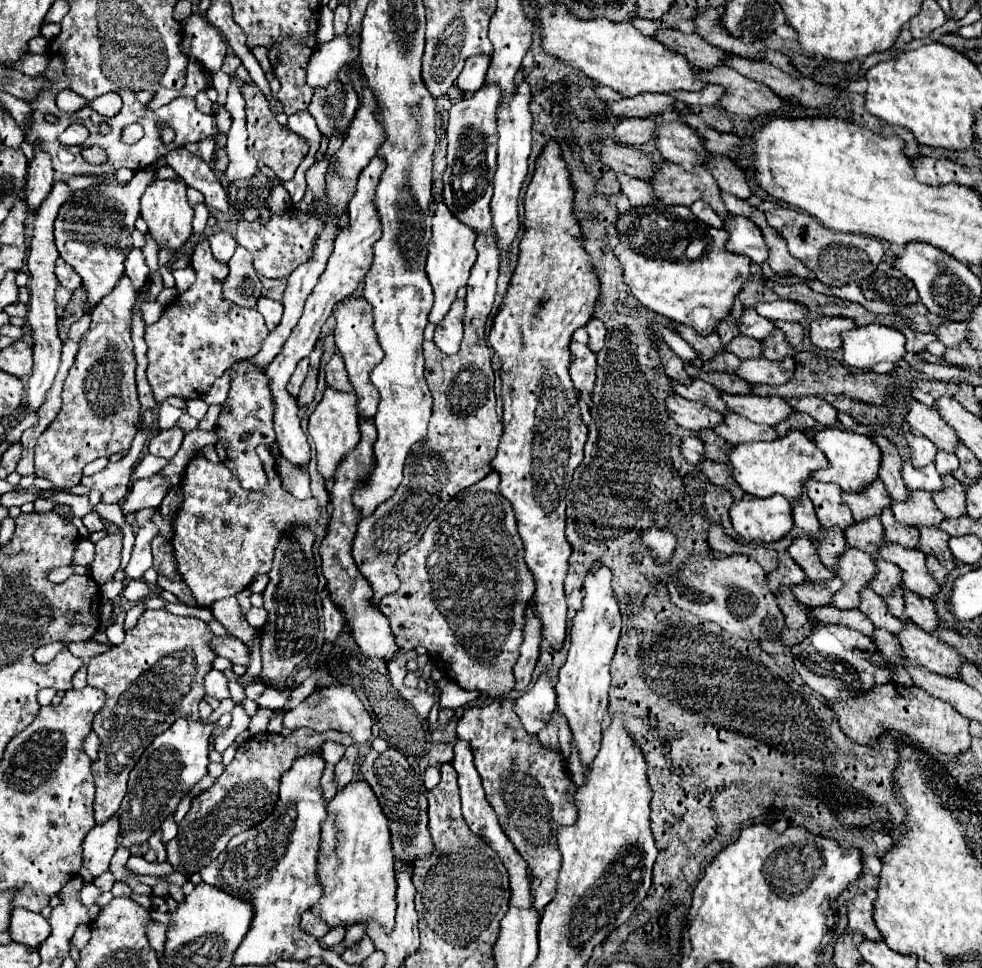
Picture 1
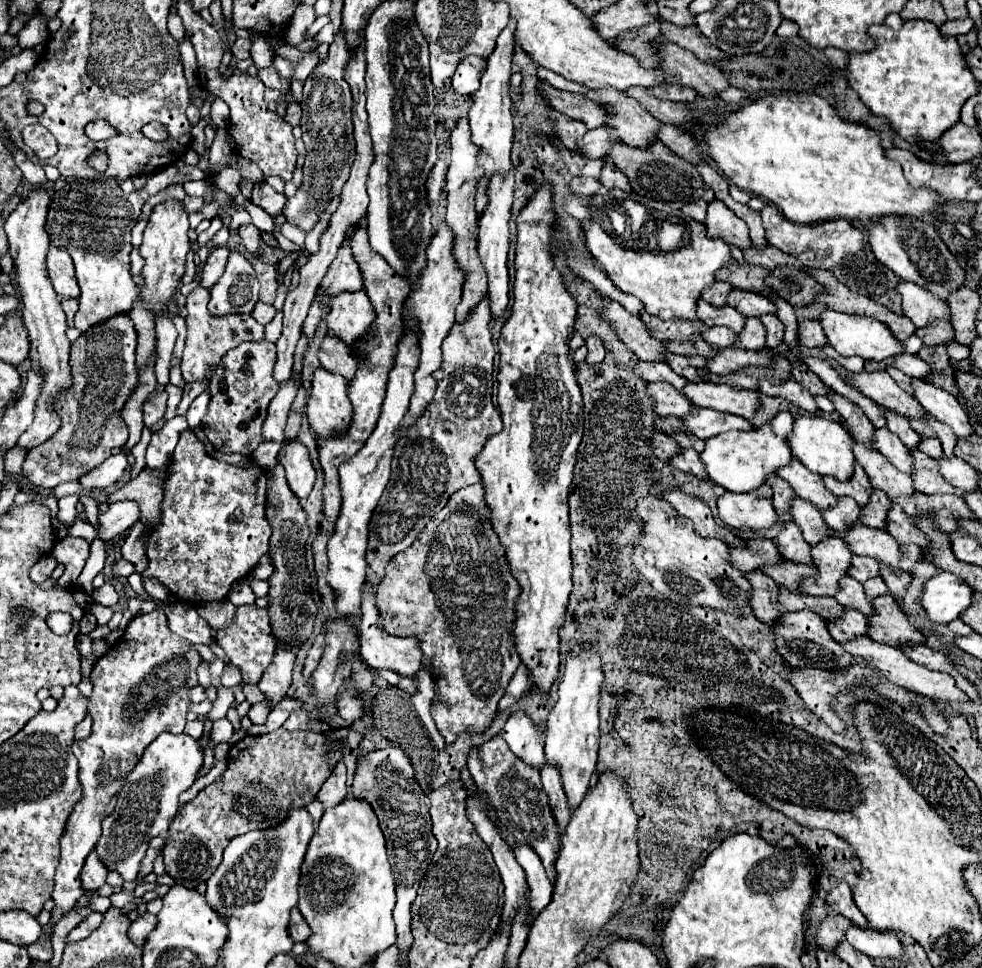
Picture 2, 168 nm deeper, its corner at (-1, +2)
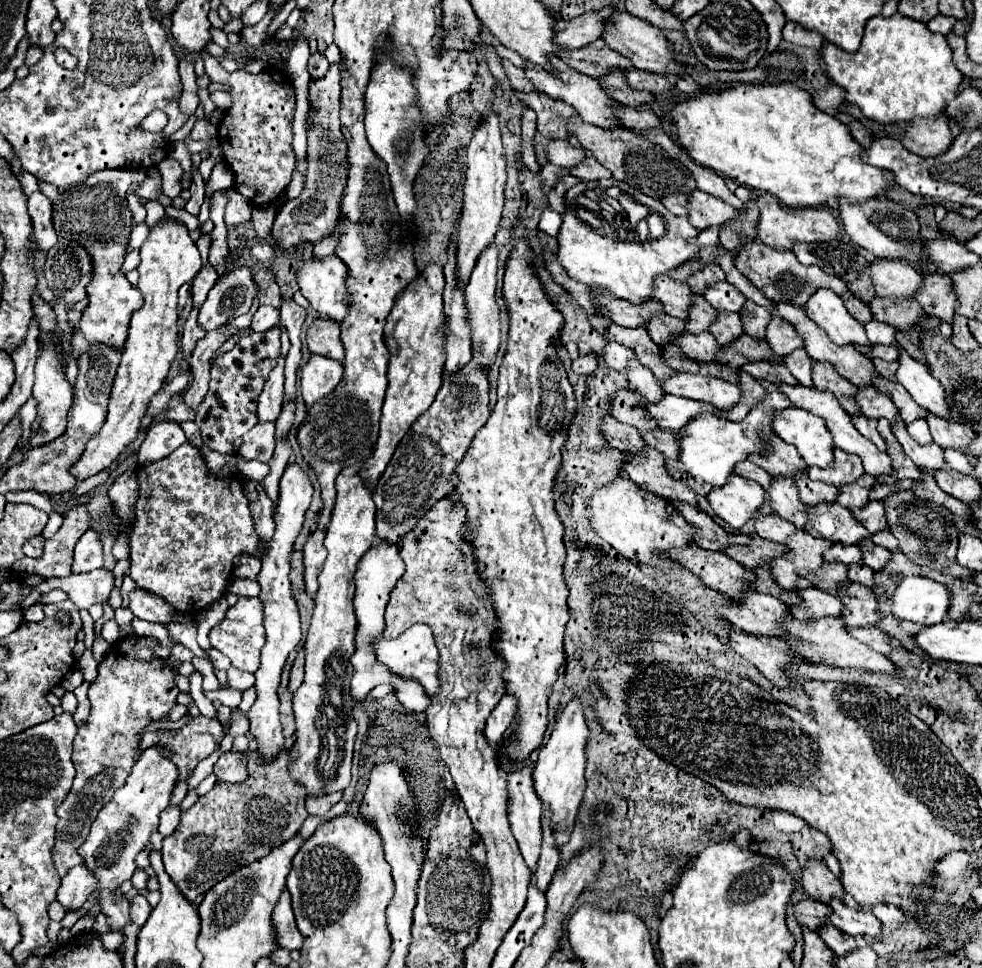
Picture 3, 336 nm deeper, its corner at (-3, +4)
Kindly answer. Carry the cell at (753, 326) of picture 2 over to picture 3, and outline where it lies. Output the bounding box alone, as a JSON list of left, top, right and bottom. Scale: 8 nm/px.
[710,311,742,345]

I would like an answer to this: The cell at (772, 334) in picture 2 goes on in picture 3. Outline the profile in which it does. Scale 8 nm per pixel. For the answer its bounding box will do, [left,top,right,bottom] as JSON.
[740,299,772,339]

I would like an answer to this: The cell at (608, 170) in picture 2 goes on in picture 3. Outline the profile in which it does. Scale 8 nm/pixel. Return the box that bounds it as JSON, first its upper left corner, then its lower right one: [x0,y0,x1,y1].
[570,157,610,181]

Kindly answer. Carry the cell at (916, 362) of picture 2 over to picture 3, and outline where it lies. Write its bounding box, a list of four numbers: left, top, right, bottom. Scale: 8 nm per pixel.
[856,345,896,361]

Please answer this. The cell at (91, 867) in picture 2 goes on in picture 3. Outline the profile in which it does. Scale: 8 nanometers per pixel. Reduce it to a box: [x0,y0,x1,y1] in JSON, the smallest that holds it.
[58,865,96,911]

